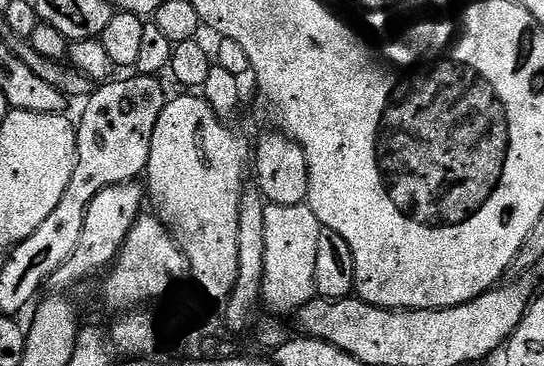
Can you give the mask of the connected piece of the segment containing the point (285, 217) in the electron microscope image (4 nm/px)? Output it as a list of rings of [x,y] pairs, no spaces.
[[[272,203],[265,209],[265,267],[261,284],[261,299],[272,307],[272,312],[298,312],[299,308],[316,298],[315,270],[317,269],[317,237],[321,237],[324,228],[319,226],[319,218],[306,203],[297,205],[277,205]]]

